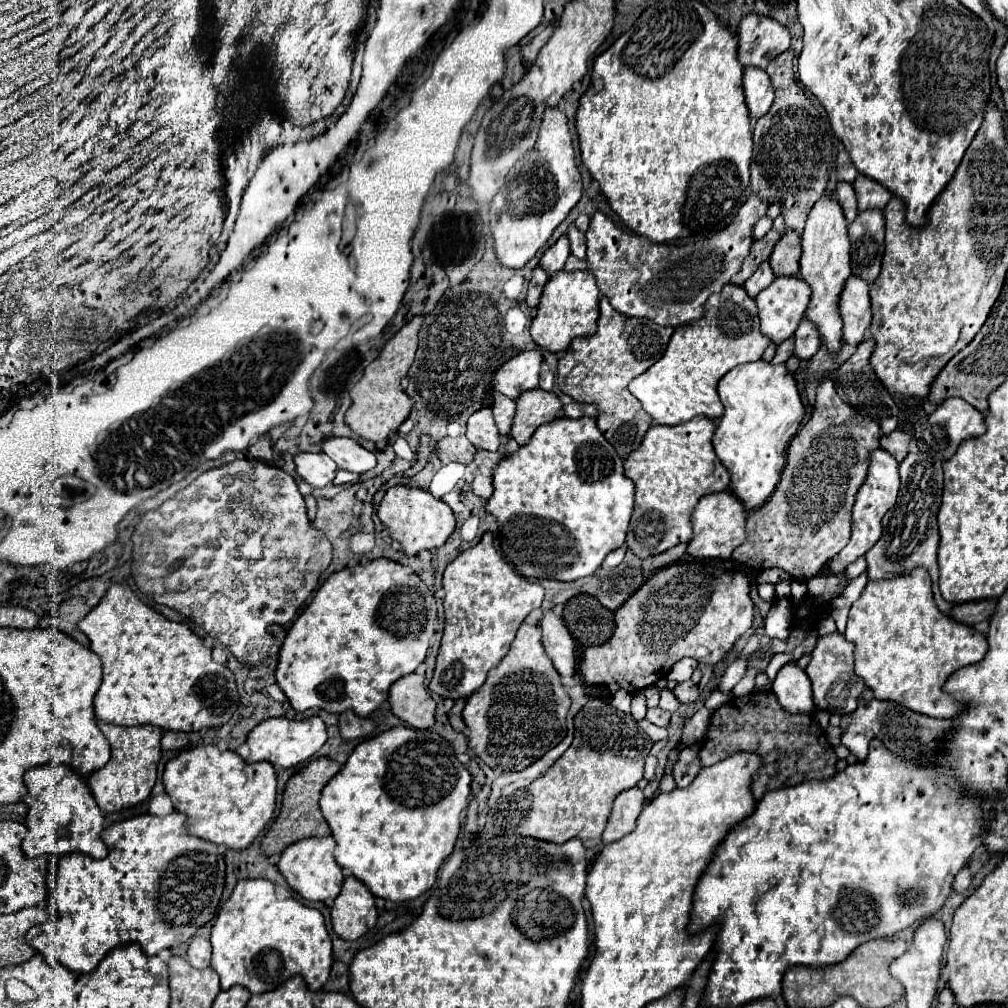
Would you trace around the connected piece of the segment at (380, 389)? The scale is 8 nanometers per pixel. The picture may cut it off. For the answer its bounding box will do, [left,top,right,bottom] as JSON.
[345,317,423,443]

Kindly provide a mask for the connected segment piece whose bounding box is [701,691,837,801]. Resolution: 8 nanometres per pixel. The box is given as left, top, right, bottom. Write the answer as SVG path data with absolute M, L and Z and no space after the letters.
M773 691L731 699L711 715L711 727L701 747L703 767L719 763L735 751L753 751L763 759L763 767L753 777L751 785L757 801L763 799L767 791L793 787L811 779L829 779L837 773L837 755L815 717L809 713L783 711Z

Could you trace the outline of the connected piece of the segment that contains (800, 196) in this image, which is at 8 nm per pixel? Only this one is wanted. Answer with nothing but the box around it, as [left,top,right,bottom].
[751,51,833,233]

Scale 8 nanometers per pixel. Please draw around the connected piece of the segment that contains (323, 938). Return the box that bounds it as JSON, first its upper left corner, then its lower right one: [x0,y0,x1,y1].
[211,879,333,993]

